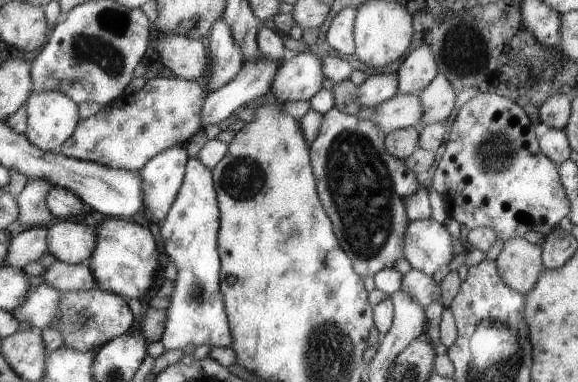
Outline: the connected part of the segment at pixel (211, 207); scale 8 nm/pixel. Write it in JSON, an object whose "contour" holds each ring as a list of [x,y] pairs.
{"contour":[[[197,157],[189,159],[184,185],[168,217],[156,228],[162,239],[164,255],[178,270],[171,300],[165,309],[166,321],[160,339],[166,352],[172,349],[190,350],[200,345],[229,347],[233,342],[220,289],[221,261],[217,250],[219,215],[213,172]]]}

